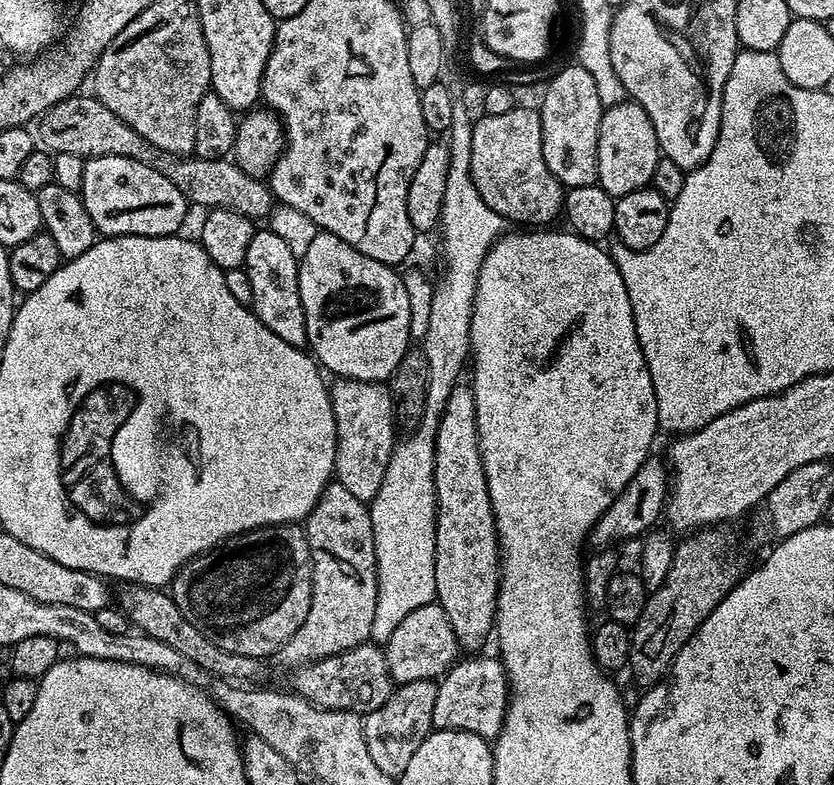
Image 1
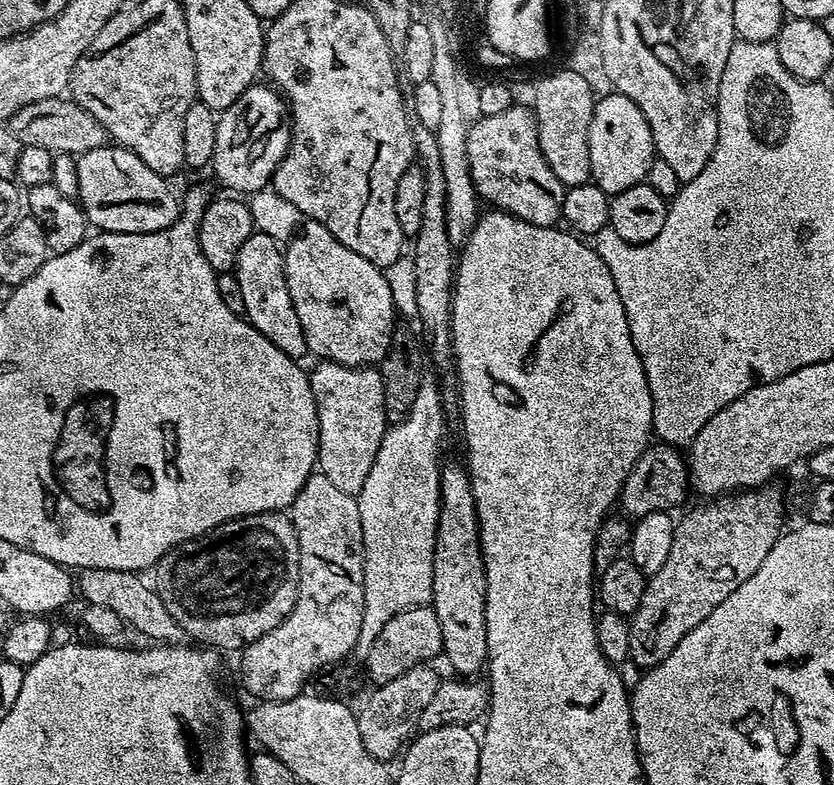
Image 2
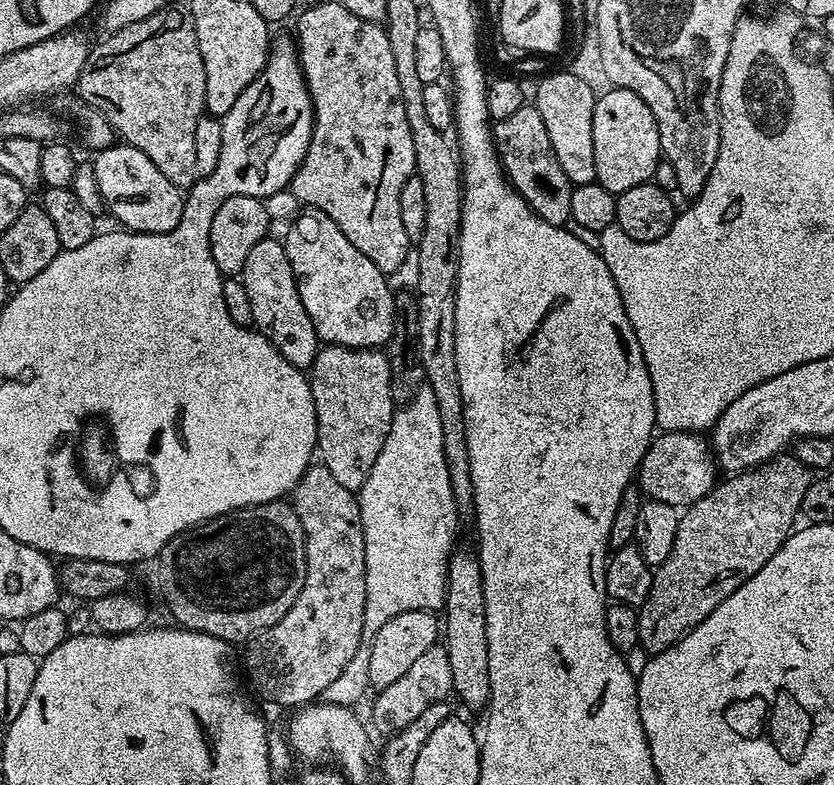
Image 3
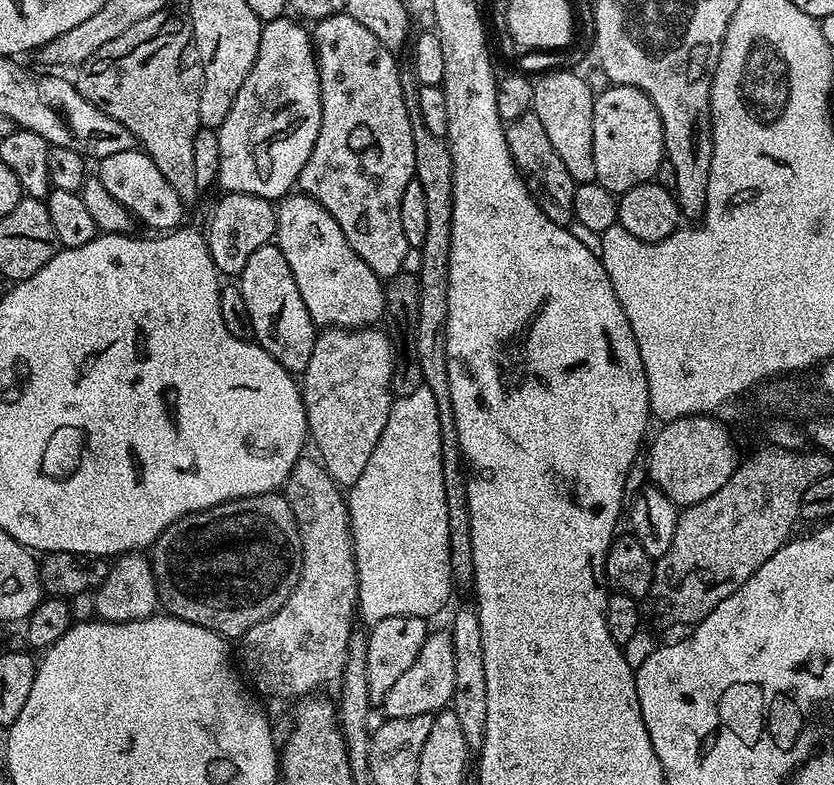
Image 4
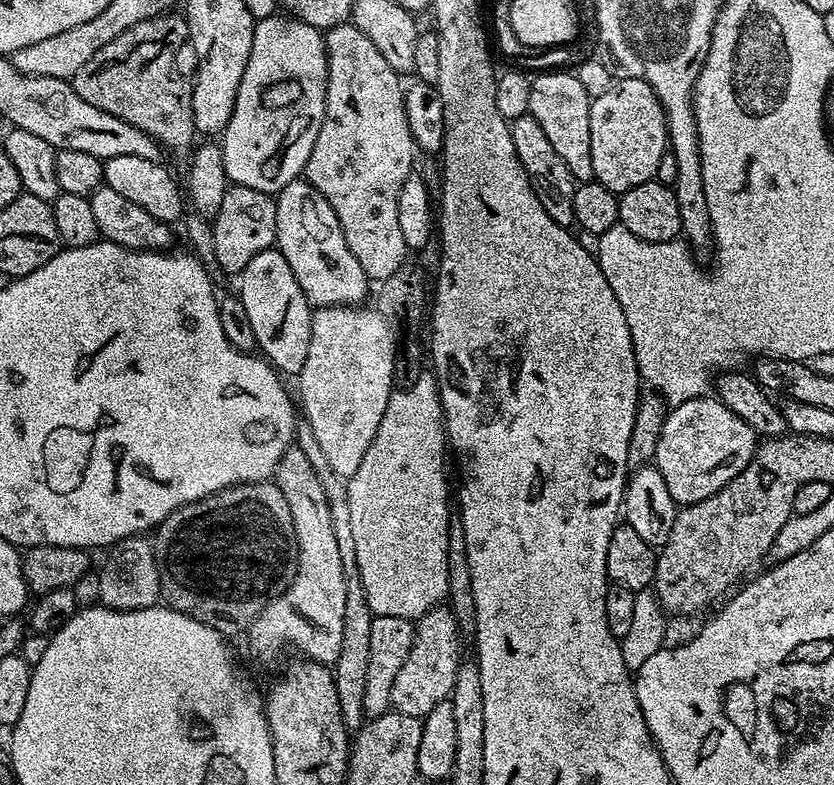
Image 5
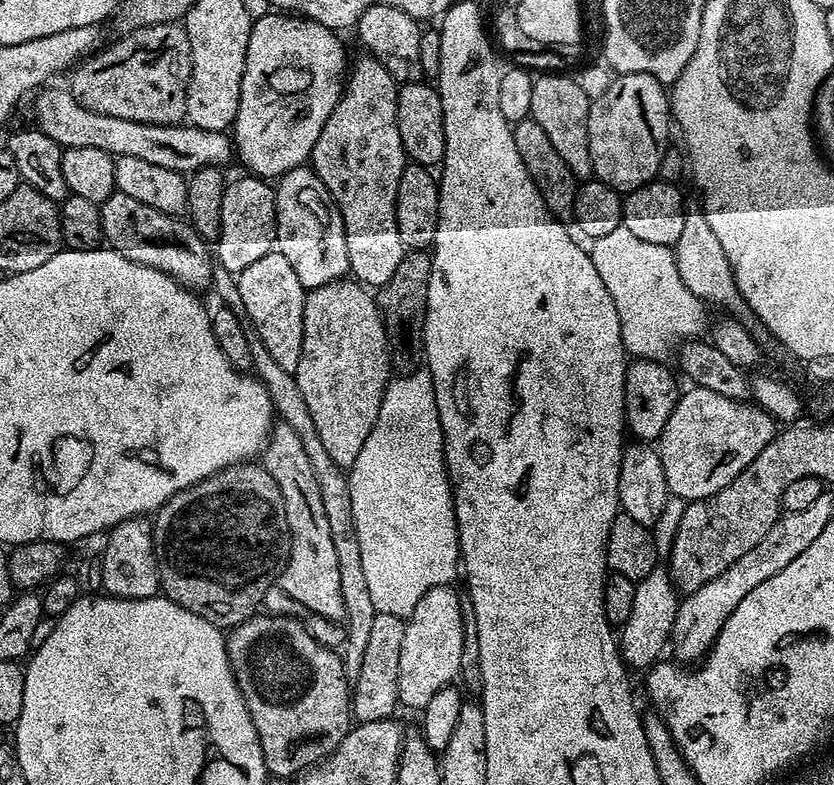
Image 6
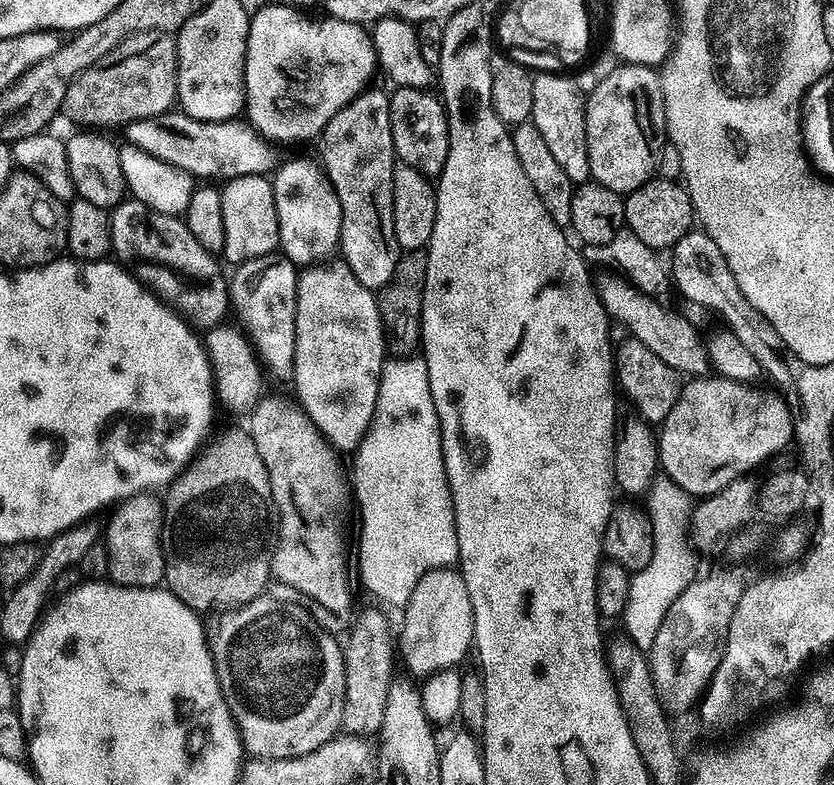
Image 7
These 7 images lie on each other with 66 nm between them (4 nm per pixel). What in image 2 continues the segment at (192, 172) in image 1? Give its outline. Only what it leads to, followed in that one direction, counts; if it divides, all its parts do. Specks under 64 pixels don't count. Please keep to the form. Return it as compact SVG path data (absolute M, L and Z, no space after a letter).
M55 96L26 106L18 114L12 116L10 127L14 134L20 136L27 147L50 150L53 154L65 152L68 155L65 157L68 158L79 158L85 152L105 147L106 144L104 123L72 98Z

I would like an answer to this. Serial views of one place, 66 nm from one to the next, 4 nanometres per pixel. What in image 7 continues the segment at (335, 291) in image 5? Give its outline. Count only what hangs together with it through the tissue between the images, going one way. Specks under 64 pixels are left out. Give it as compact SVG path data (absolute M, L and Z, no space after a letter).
M288 160L271 177L274 206L278 210L279 251L297 266L327 261L340 246L340 203L334 186L319 163Z

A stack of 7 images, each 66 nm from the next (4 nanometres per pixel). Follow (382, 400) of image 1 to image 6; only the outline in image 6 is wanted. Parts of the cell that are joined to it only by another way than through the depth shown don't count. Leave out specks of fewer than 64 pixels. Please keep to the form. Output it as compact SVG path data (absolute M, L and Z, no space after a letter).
M345 278L336 280L333 284L318 286L305 295L302 358L298 358L298 370L294 375L322 445L326 446L327 453L337 466L343 470L351 468L354 458L358 458L362 445L366 443L370 430L374 430L378 406L382 406L382 394L390 379L390 332L384 326L384 319L380 317L379 304L365 285L355 279Z

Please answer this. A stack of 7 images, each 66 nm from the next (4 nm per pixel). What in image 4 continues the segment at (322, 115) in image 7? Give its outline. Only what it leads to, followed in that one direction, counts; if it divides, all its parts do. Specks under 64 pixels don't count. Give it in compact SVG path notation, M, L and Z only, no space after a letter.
M285 14L279 16L277 20L267 21L260 29L258 58L254 62L254 66L250 70L246 82L242 82L242 90L238 90L238 98L234 98L234 106L230 106L230 114L226 114L226 122L222 122L222 126L218 129L218 154L220 155L220 161L218 162L216 179L219 187L224 187L223 191L225 193L241 192L242 194L254 194L255 196L263 196L266 200L279 202L297 187L300 175L302 174L302 166L306 166L306 158L310 158L310 150L314 150L314 142L318 138L318 130L322 122L320 75L318 74L318 66L316 65L316 50L309 29L306 30L303 26L305 27L299 19Z

